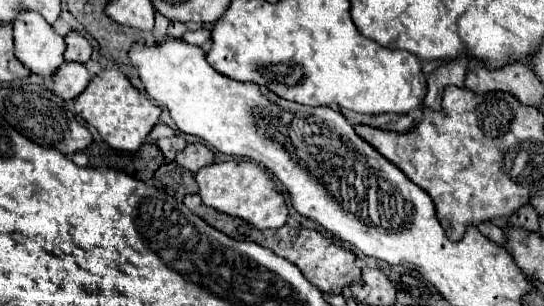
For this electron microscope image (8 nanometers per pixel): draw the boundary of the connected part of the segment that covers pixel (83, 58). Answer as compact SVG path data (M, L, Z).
M69 31L65 35L67 51L65 51L65 61L77 61L77 63L87 63L91 57L91 43L79 35L77 31Z

